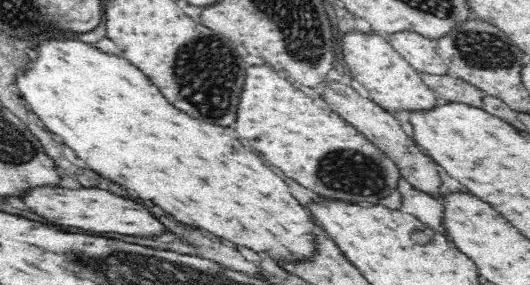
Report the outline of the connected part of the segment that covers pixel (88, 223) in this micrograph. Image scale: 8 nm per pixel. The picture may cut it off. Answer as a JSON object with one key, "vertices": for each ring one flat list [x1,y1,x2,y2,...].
{"vertices":[[34,186,22,192,22,204,38,214,40,218,58,224,58,226,74,226,92,232,120,232,132,236,152,236,150,232,164,232,164,226,140,204,114,196,100,188,62,188,62,186]]}

